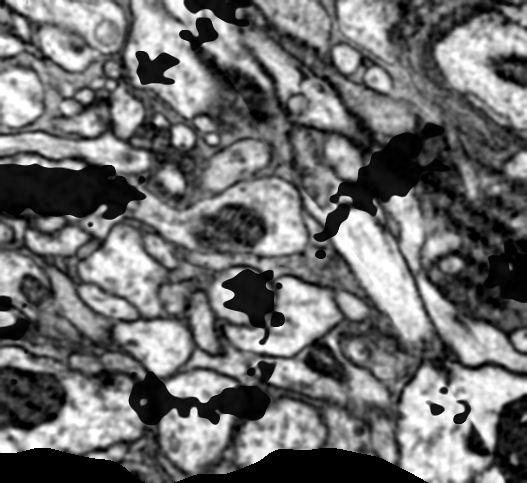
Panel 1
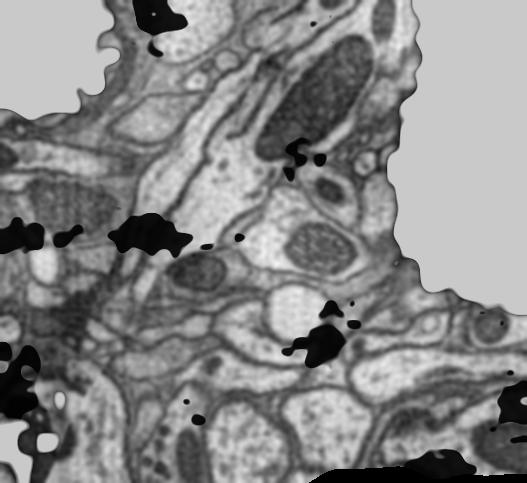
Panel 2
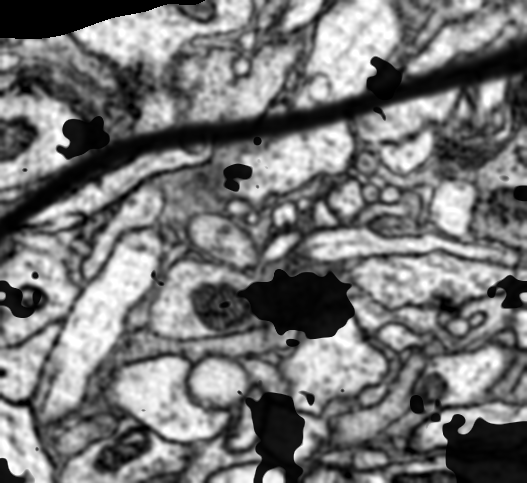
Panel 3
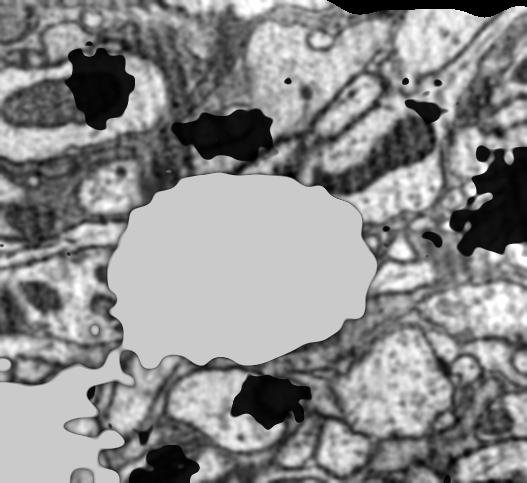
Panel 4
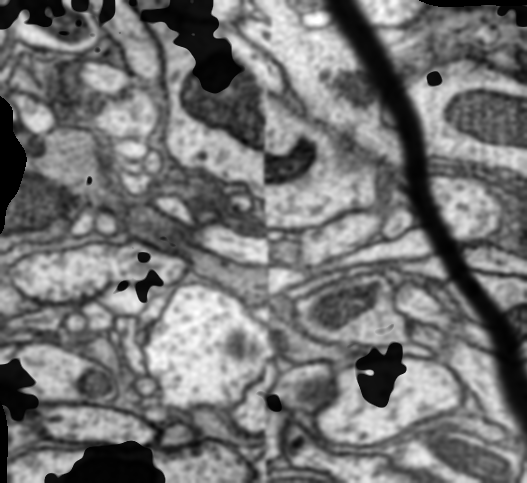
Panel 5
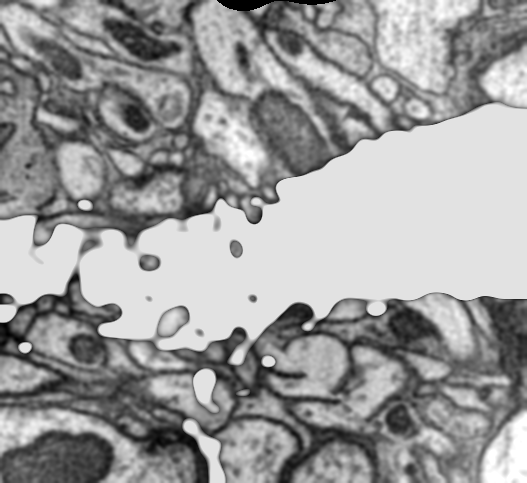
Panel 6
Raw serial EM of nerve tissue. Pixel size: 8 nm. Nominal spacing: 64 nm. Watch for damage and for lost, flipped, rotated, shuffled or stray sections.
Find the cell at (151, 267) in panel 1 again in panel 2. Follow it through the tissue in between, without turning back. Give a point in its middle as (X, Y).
(422, 296)

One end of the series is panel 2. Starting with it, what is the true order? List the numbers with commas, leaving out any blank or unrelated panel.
2, 6, 1, 3, 4, 5

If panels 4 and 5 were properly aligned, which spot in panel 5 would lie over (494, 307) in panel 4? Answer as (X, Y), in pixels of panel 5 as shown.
(103, 269)

